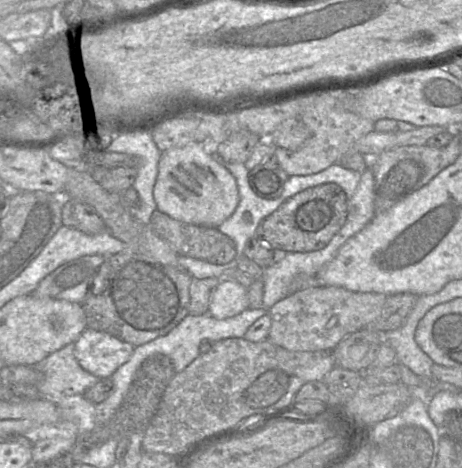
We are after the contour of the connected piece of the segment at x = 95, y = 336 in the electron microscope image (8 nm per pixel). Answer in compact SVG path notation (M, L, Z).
M86 328L74 342L74 354L83 369L98 378L111 377L132 356L134 347L106 332Z

